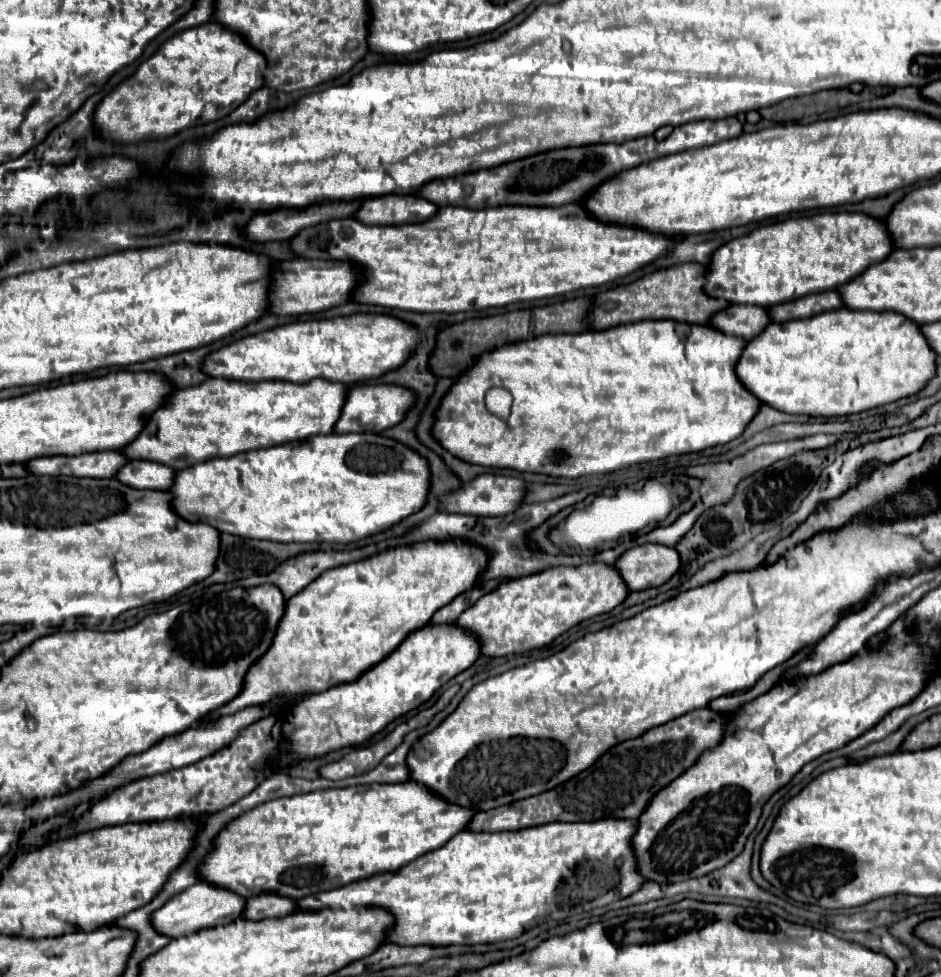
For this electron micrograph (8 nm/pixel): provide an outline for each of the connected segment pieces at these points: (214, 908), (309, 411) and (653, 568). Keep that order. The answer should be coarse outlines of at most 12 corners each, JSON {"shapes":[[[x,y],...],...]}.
{"shapes":[[[198,882],[174,896],[152,924],[180,938],[242,916],[244,896]],[[208,378],[154,412],[130,460],[332,434],[348,386]],[[644,544],[614,562],[628,590],[662,586],[680,568],[674,548]]]}

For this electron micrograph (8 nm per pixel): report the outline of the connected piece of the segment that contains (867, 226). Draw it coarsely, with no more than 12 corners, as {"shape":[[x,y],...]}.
{"shape":[[862,212],[790,218],[716,250],[704,288],[768,308],[888,258]]}

